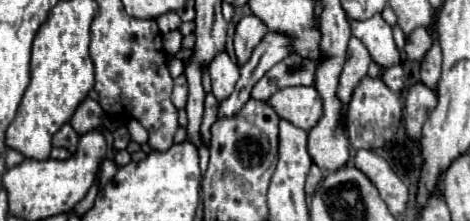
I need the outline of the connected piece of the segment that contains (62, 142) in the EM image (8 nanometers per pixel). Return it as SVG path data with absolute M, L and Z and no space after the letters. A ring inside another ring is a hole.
M69 123L63 125L63 127L55 133L55 137L53 137L53 145L55 145L55 147L65 147L69 153L75 153L77 141L79 141L79 133L75 133L75 129L73 129Z

